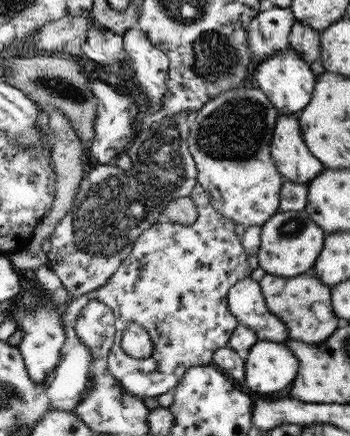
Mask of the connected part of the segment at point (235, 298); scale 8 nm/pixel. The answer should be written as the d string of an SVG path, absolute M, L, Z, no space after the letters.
M248 277L233 285L227 303L239 323L253 329L258 340L280 343L289 339L288 327L267 306L258 281Z

